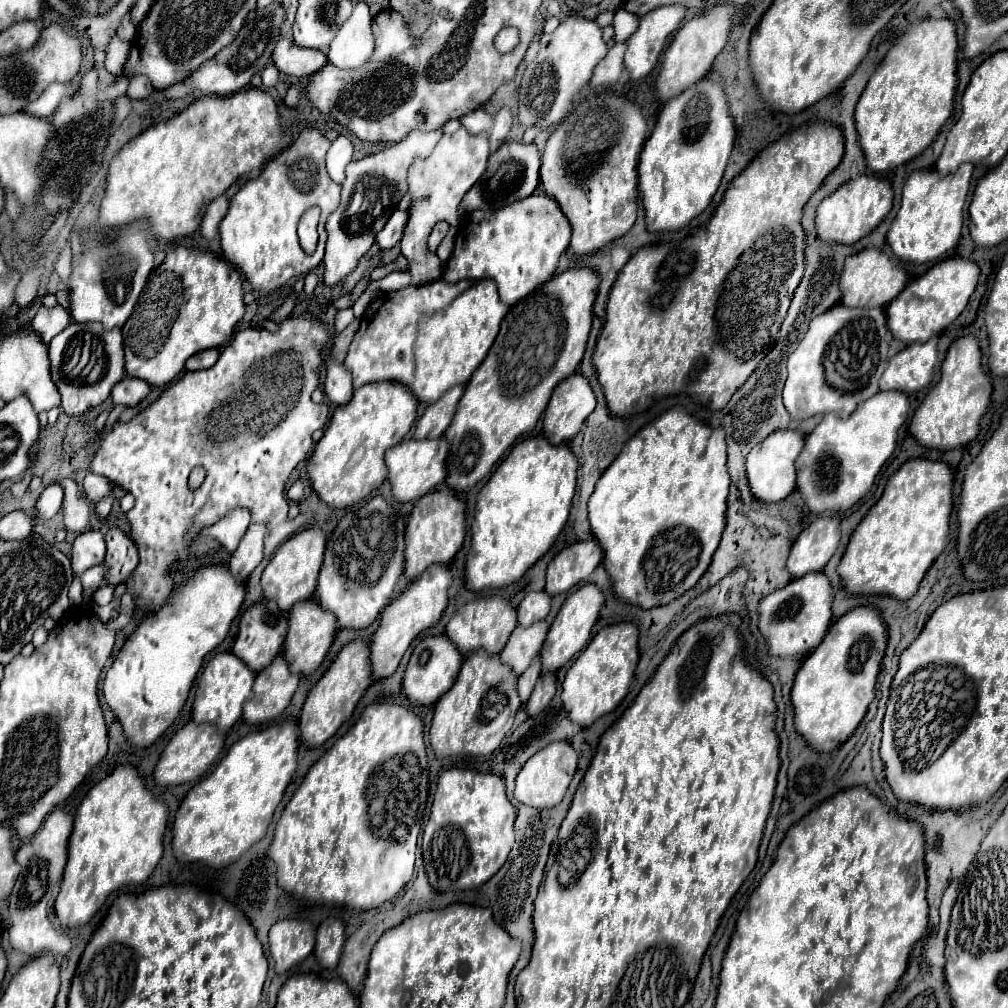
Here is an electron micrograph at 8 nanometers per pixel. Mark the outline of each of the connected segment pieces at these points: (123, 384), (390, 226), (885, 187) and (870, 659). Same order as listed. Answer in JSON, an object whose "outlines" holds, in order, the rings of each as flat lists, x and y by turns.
{"outlines":[[[122,379,120,383,116,383,112,387,112,401,116,405,126,405,126,407,134,407,138,405,142,399,146,399,146,395,150,393,150,385,142,379]],[[396,209,392,213,392,217,388,219,388,223,380,231,380,235,376,237,376,243,380,245,380,249,392,249,396,243,400,243,402,235,404,235,406,221,408,221,408,213,406,211]],[[860,175,838,187,832,195,828,195,816,211,816,227,818,227,818,237,824,241,834,241,834,243,846,243,852,245,864,235,868,235,872,229,876,229,884,217,892,209,892,187,888,181,874,179,868,175]],[[856,607,836,619,826,639,804,659,792,687,794,725,816,751,840,747,864,719,874,699,876,677,886,651,888,631,874,607]]]}

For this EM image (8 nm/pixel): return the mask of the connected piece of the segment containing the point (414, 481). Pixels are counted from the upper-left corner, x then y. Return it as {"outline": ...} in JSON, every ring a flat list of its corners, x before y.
{"outline":[[444,437,438,439,410,439,402,441,386,451,386,467,388,467,388,481,392,483,392,495,400,503,416,501,422,495,436,489,446,479,446,457,450,445]]}

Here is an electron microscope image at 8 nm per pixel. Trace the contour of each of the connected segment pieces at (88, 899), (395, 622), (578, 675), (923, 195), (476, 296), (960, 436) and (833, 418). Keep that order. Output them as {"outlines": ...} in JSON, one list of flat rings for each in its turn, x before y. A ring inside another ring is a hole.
{"outlines":[[[118,765,110,775,96,783,82,799,76,817,74,831,68,841,68,863,64,867,64,879,56,899,56,915,64,927,86,925,92,915,104,905,110,893,124,885,144,883,162,857,162,839,168,823,166,803,156,799,144,785,138,769,134,765]],[[446,565,428,567,418,579,414,579,408,585,408,589,398,599,394,599,384,609,384,613,380,617,380,627,376,629,376,633,372,637,372,647,370,647,372,649,370,659,372,659,374,677,378,677,378,679,390,677,396,671,396,667,398,667,404,651,412,643,412,639,420,631,432,627,442,617,442,613,448,605,448,587,450,587,450,583,452,583,452,573]],[[614,623,600,629,588,647,578,655,562,683,562,705,568,717,580,727,590,727,598,717,614,711,626,697,638,665,638,627]],[[962,163,952,175,938,175,936,171,914,171,902,189,902,203,892,227,886,235,892,253,902,261,928,263,950,255,960,239,964,203,970,189,972,163]],[[492,279,480,281,460,281,456,285,446,285,444,281,434,281,430,285,406,287,394,293,386,293,372,301,362,317,362,327,348,347,344,365,350,369,354,379,354,389,376,383,376,381,398,381,426,403,434,403,454,385,466,385,476,367,484,361,490,345,494,343,500,323,508,307,498,299,496,283]],[[960,337,956,339,946,353,942,363,940,381,926,395,922,405,916,409,910,433,924,445,936,449,956,449,970,443,980,431,980,419,990,405,992,383,990,377,982,371,982,353,976,337]],[[880,391,878,395,862,401,856,411,848,417,842,419,834,413,828,413,822,417,818,427,806,437,806,445,802,453,796,459,796,469,798,469,798,491,802,495,804,491,804,501,810,507,812,513,824,513,824,511,838,511,838,509,850,509,856,501,860,501,872,487,878,471,886,463,886,459,894,453,896,449,896,437,898,429,902,423,908,419,910,411,910,401,908,395,902,391]]]}

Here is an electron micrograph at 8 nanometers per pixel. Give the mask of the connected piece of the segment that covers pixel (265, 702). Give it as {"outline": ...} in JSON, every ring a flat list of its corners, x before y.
{"outline":[[278,655,270,667,256,675,252,697,244,703,244,721,260,725,276,719,288,705,298,687,300,677,290,673,282,655]]}

